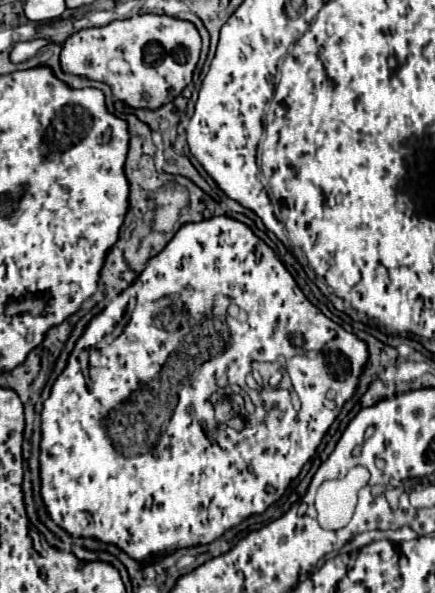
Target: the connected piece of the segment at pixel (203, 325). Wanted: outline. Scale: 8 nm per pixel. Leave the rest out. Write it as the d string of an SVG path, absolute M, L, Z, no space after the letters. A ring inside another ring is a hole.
M215 216L215 218L203 220L203 222L183 224L177 230L177 234L171 238L171 242L145 264L143 272L139 272L139 276L133 280L133 284L129 288L125 288L121 294L117 294L115 298L111 298L107 302L107 306L91 318L91 322L83 330L81 338L77 340L73 352L69 354L65 370L57 376L55 384L51 386L49 398L43 402L39 472L41 472L41 498L47 508L47 514L69 536L95 538L95 540L101 540L107 544L115 544L129 558L141 562L141 566L147 566L149 562L155 562L161 556L173 554L175 550L181 550L181 548L193 548L197 544L211 544L223 532L241 524L245 518L265 512L273 502L277 502L285 494L291 480L297 478L297 474L301 472L305 462L315 454L317 446L321 444L321 438L327 434L327 430L339 416L343 404L355 394L367 360L369 360L367 344L363 340L359 340L355 334L349 334L347 330L343 330L339 324L335 324L327 316L323 316L323 312L319 308L315 308L305 298L305 294L299 290L293 276L287 272L287 268L277 258L277 254L265 242L261 242L249 226L237 222L229 216ZM231 306L237 306L239 312L243 312L243 316L247 316L247 320L239 322L237 318L233 318L229 312ZM277 356L285 358L285 366L287 366L289 380L291 380L291 390L299 396L301 408L299 410L293 408L287 390L285 392L277 390L277 384L281 382L283 372L275 372L265 382L265 384L269 384L269 390L265 392L267 394L265 402L285 404L285 412L281 412L281 420L277 420L277 416L273 416L273 420L269 420L269 440L263 440L263 444L253 444L251 428L247 428L245 432L239 432L239 434L233 428L225 428L223 432L215 430L213 406L209 402L209 396L217 390L217 378L227 374L229 380L245 380L245 376L251 374L257 380L257 384L261 388L265 388L265 384L261 384L261 374L255 368L251 368L251 364L253 362L275 362ZM109 404L119 404L119 406L109 412Z

